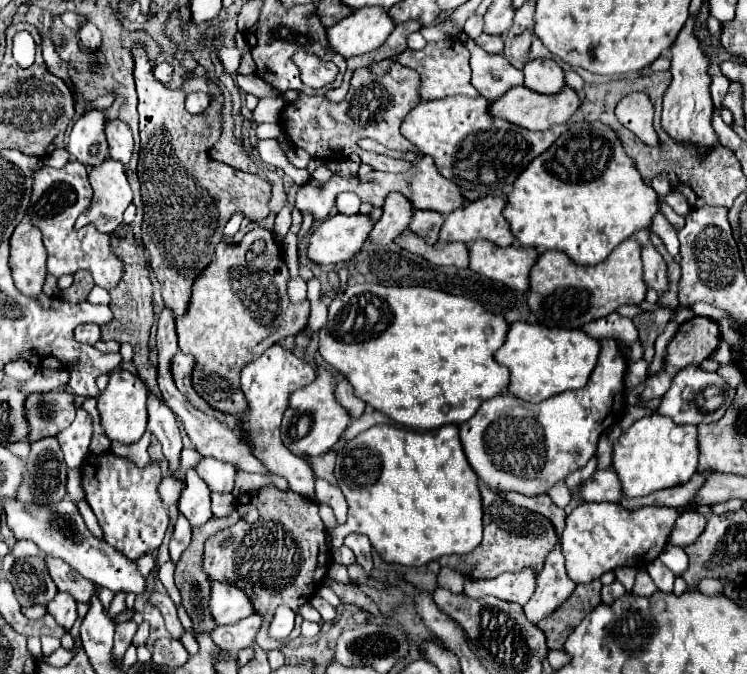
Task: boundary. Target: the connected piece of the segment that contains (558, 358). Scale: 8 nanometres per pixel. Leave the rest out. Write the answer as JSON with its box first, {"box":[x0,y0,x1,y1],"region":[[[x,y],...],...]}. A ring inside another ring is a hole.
{"box":[496,321,600,403],"region":[[[518,321],[518,323],[510,325],[510,331],[508,331],[504,345],[496,351],[496,361],[510,369],[508,391],[512,395],[518,395],[530,403],[540,403],[552,395],[562,393],[562,391],[582,389],[588,383],[588,377],[598,363],[598,355],[600,355],[598,339],[592,339],[582,329],[556,329],[556,327],[544,327],[538,323]]]}

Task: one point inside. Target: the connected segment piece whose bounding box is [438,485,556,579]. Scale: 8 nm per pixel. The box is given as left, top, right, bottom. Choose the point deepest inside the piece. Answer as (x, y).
(514, 538)

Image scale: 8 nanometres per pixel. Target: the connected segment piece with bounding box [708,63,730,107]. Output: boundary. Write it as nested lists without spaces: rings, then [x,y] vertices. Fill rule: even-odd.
[[[711,64],[708,73],[710,73],[710,77],[712,77],[712,85],[710,85],[712,101],[714,101],[716,107],[720,107],[720,105],[722,105],[722,99],[724,99],[724,95],[726,95],[726,91],[728,91],[730,81],[728,81],[728,77],[721,72],[717,64]]]

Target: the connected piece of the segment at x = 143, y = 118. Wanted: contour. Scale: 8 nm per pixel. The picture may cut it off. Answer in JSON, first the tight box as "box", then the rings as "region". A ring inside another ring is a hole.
{"box":[130,43,270,317],"region":[[[134,43],[130,51],[134,59],[142,139],[138,161],[144,201],[142,239],[150,253],[150,267],[162,285],[164,303],[176,317],[184,317],[190,307],[192,285],[212,263],[226,221],[236,211],[242,211],[252,222],[268,217],[270,181],[210,157],[210,149],[222,133],[222,95],[213,99],[201,115],[190,115],[184,111],[184,91],[170,89],[152,75],[148,49],[142,43]]]}

